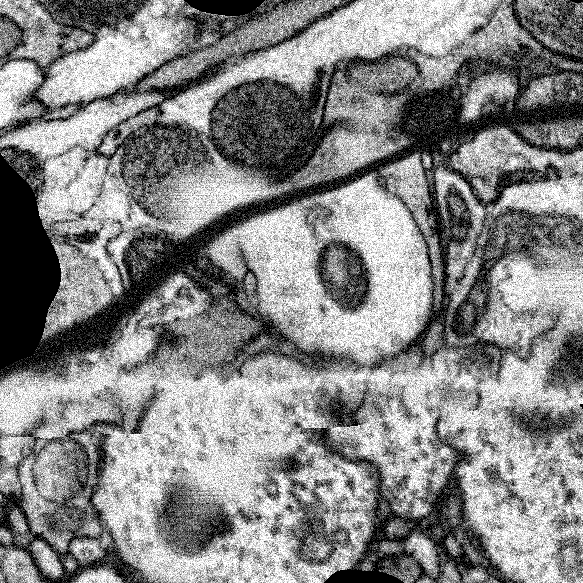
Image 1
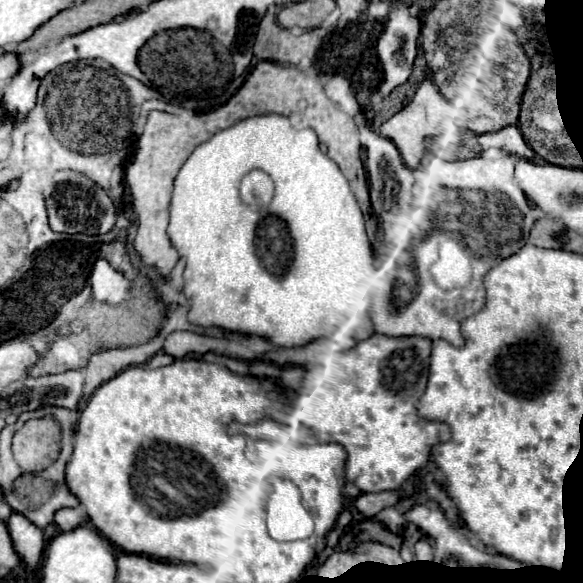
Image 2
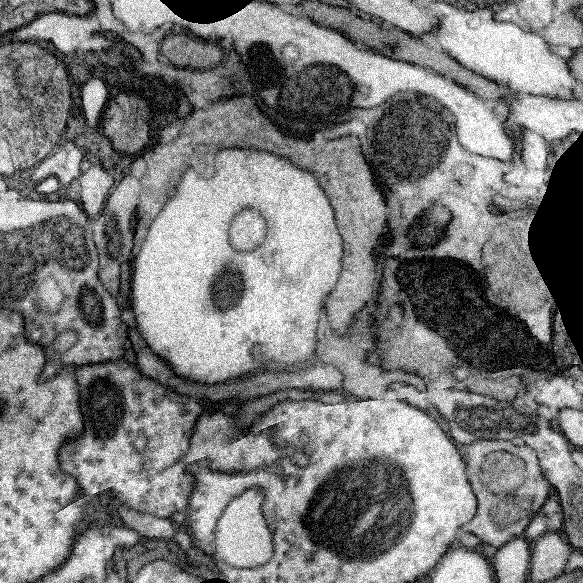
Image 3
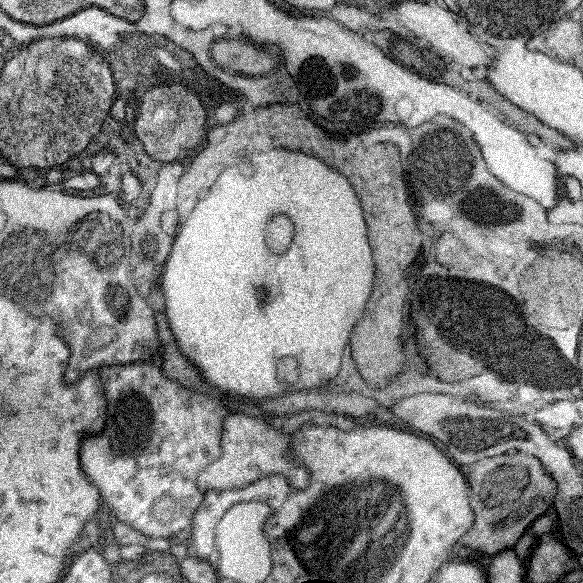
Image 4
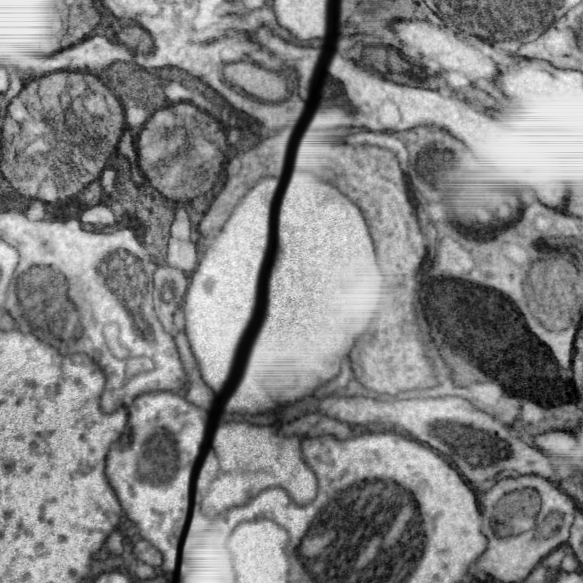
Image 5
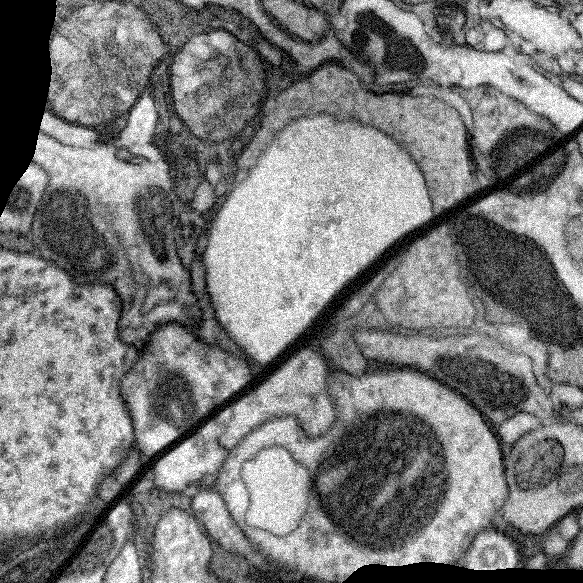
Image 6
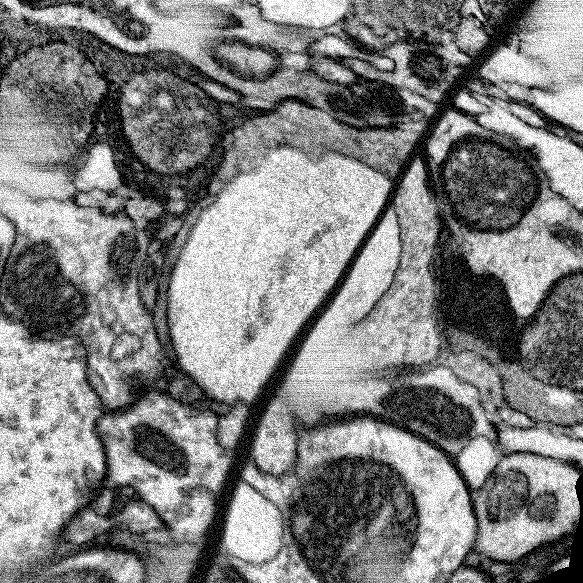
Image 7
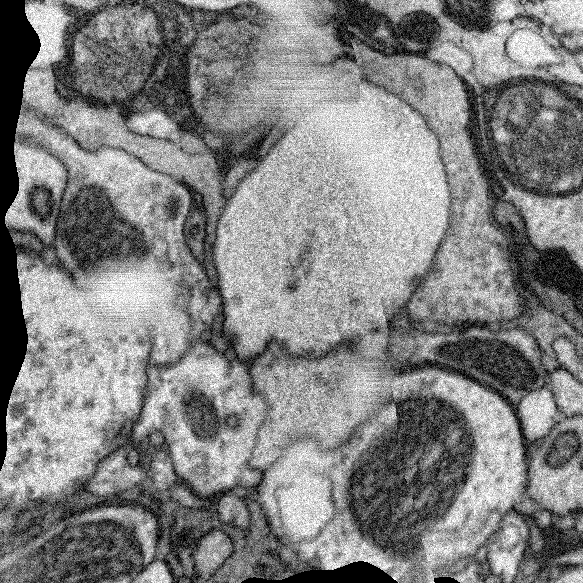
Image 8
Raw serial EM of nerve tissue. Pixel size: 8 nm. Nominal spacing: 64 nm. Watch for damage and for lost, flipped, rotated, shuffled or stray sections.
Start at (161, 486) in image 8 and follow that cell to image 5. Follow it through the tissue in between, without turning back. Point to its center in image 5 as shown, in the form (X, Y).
(146, 553)

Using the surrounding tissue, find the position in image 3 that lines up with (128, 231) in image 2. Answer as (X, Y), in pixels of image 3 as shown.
(375, 263)

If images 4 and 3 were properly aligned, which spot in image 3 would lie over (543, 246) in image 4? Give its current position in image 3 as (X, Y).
(511, 212)

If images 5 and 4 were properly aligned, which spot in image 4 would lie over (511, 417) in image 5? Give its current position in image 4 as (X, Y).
(509, 398)

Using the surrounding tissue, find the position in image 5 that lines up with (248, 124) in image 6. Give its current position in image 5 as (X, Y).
(216, 186)

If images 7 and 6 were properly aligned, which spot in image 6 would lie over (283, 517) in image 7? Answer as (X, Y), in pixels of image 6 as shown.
(312, 479)

